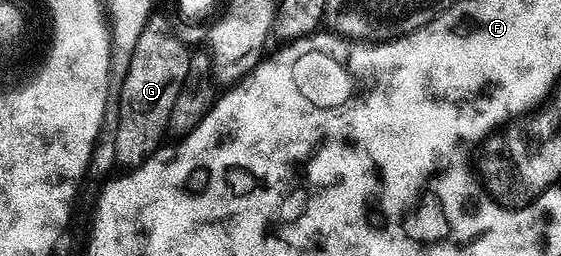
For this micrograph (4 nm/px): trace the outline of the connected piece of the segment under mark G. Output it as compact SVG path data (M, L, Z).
M156 25L146 27L139 37L125 74L119 104L115 148L118 168L132 169L143 165L143 161L166 142L171 108L175 106L175 97L179 97L179 89L183 89L190 54L190 48L185 48L183 40Z

